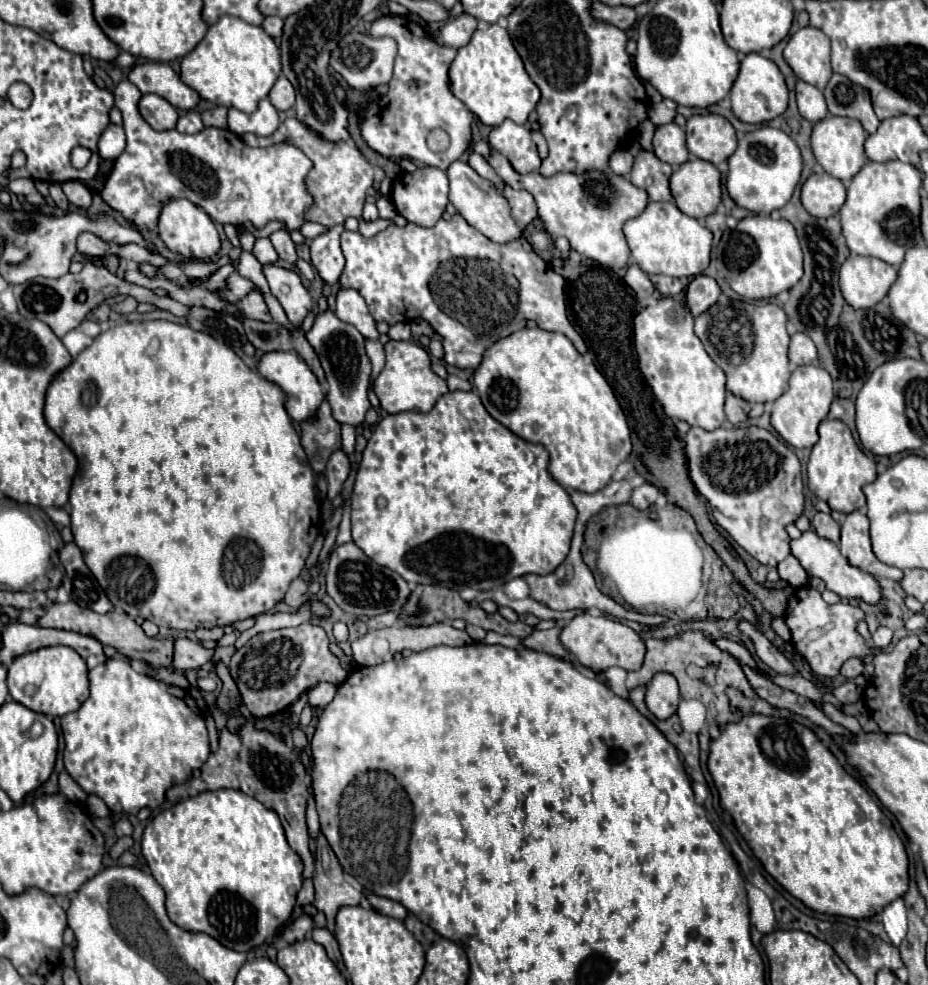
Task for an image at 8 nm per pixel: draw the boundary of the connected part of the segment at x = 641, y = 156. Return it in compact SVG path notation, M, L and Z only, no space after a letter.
M639 150L639 154L635 156L629 180L643 188L651 200L659 200L659 202L669 202L673 200L671 190L669 190L669 176L673 174L673 168L661 160L657 160L657 156L649 150Z

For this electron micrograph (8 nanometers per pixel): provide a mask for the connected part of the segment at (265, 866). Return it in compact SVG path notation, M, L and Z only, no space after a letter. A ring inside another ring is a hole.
M241 790L201 792L159 812L146 826L141 840L142 854L157 884L165 890L169 918L189 930L203 932L223 946L249 952L267 942L277 928L291 916L297 892L303 882L303 862L289 850L279 816ZM291 852L291 886L287 884L287 858Z

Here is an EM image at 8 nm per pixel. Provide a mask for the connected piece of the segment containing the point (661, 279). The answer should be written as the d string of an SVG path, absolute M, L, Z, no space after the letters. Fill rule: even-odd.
M653 274L649 276L653 280L653 286L663 294L663 296L675 296L683 292L683 282L679 278L671 278L671 276L663 276L663 274Z

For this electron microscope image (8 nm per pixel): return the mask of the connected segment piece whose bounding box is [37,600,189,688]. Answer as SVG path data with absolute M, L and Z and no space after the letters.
M73 600L61 604L61 602L51 602L45 608L45 614L37 620L39 626L45 628L61 628L61 630L73 630L73 632L81 632L85 636L93 636L97 638L101 644L109 644L113 648L117 648L117 652L121 652L123 656L131 658L131 660L143 660L151 666L157 668L155 678L165 682L165 684L173 684L179 688L189 688L189 682L183 674L171 670L171 656L173 656L173 642L169 640L161 640L161 638L149 638L145 636L145 632L141 632L141 628L123 612L107 612L107 614L97 614L89 608L79 608Z

